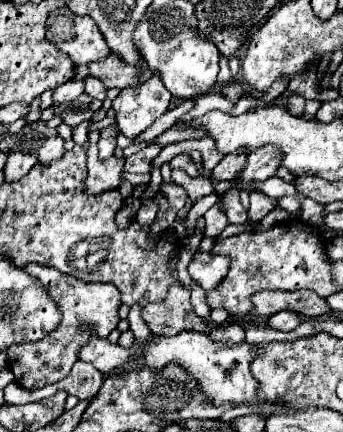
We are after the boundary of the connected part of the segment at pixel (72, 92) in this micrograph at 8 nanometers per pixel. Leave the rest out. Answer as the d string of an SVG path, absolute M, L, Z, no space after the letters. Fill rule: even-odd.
M68 80L66 84L62 84L54 90L52 100L54 100L54 104L70 102L70 100L76 100L82 92L84 92L84 82L82 80Z

